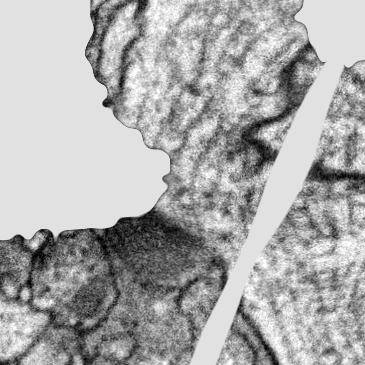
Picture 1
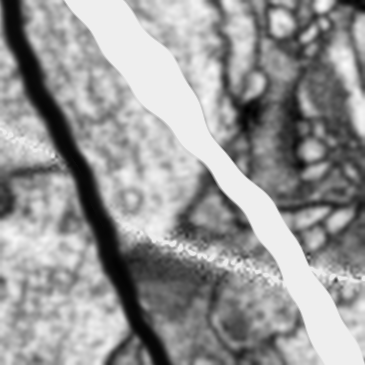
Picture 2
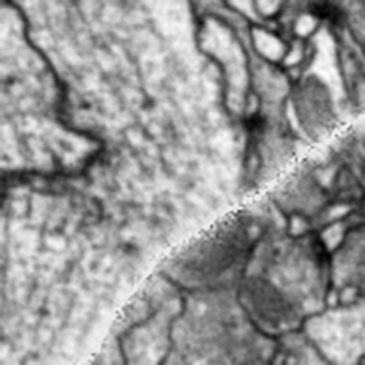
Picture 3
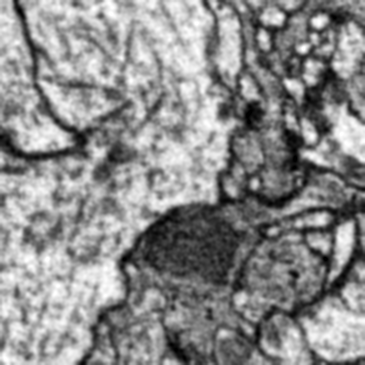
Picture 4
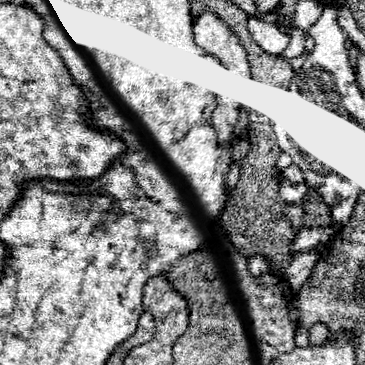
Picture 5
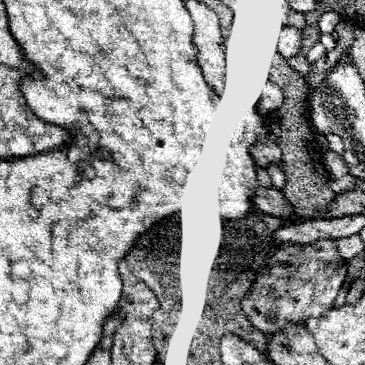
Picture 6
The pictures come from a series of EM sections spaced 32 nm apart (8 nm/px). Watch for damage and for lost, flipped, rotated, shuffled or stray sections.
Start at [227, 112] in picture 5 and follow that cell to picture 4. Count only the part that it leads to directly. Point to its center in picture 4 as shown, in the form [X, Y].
[228, 56]

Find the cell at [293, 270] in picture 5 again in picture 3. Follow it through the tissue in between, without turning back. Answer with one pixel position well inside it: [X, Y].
[332, 237]

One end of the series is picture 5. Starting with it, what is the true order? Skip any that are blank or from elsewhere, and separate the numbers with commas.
5, 3, 1, 2, 6, 4

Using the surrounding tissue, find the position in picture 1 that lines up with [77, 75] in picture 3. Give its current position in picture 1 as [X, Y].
[268, 63]

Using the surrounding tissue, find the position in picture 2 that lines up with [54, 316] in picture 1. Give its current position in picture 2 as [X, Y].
[269, 342]

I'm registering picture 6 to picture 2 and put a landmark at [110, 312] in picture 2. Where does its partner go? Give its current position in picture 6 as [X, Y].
[88, 308]

